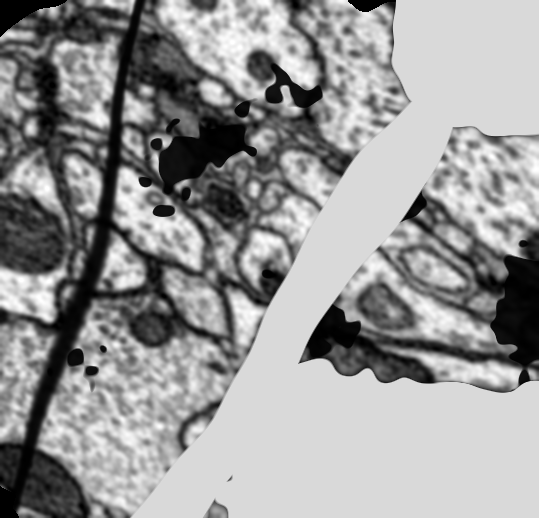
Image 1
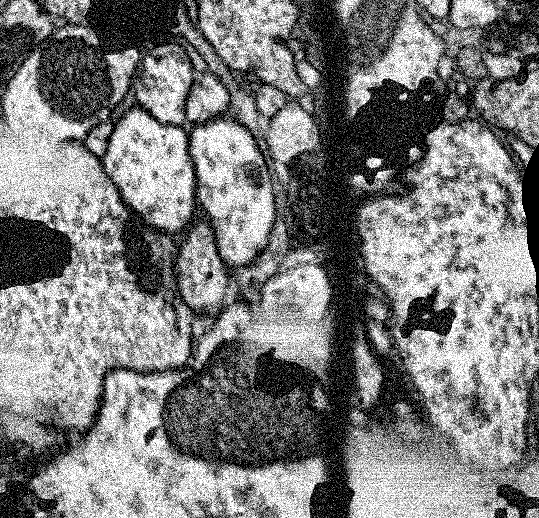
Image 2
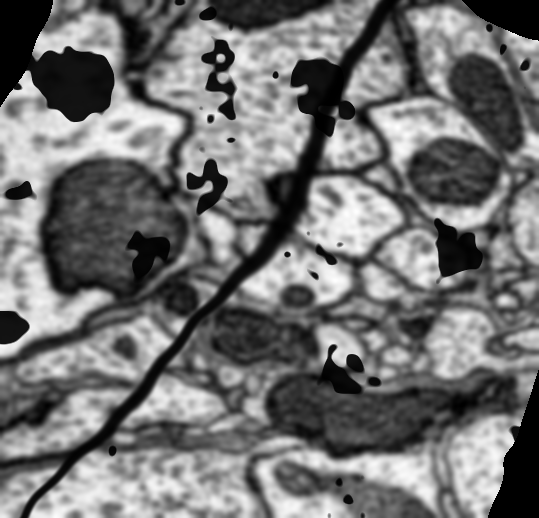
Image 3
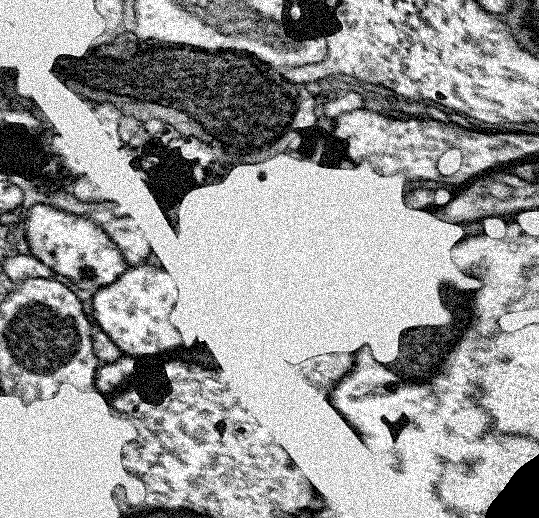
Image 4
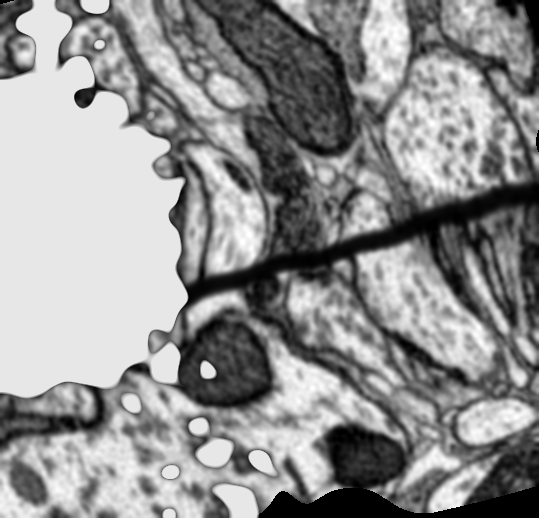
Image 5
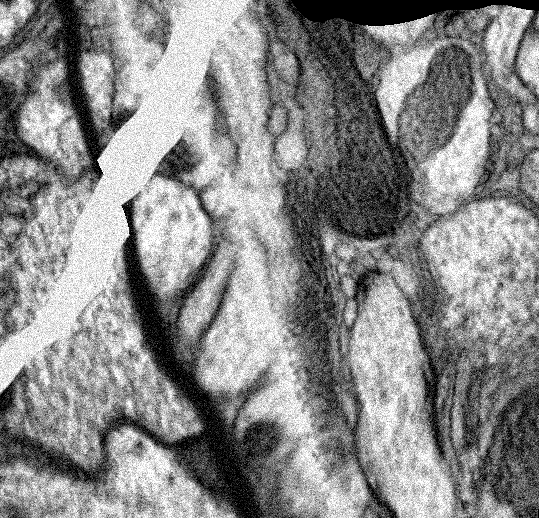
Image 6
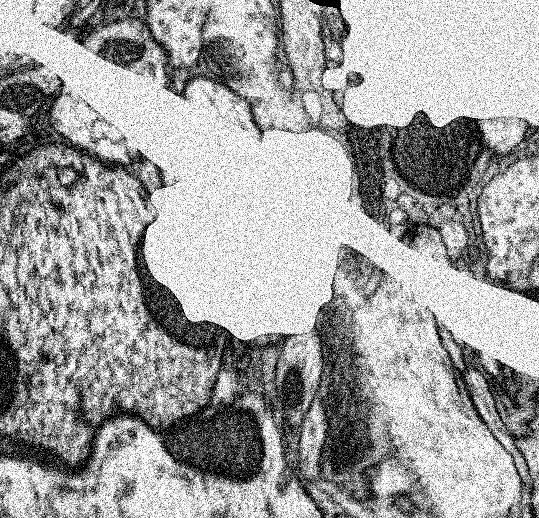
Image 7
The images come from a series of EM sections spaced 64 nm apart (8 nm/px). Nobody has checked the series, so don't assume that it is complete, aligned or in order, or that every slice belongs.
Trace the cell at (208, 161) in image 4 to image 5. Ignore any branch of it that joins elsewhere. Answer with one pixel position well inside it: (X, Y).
(225, 90)

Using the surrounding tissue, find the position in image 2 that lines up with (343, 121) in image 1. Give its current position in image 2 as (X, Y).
(393, 245)

